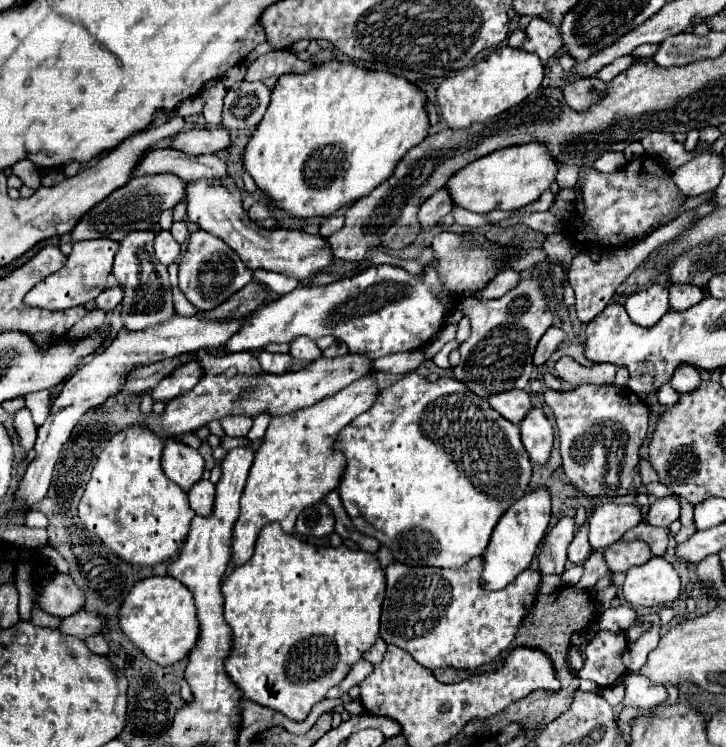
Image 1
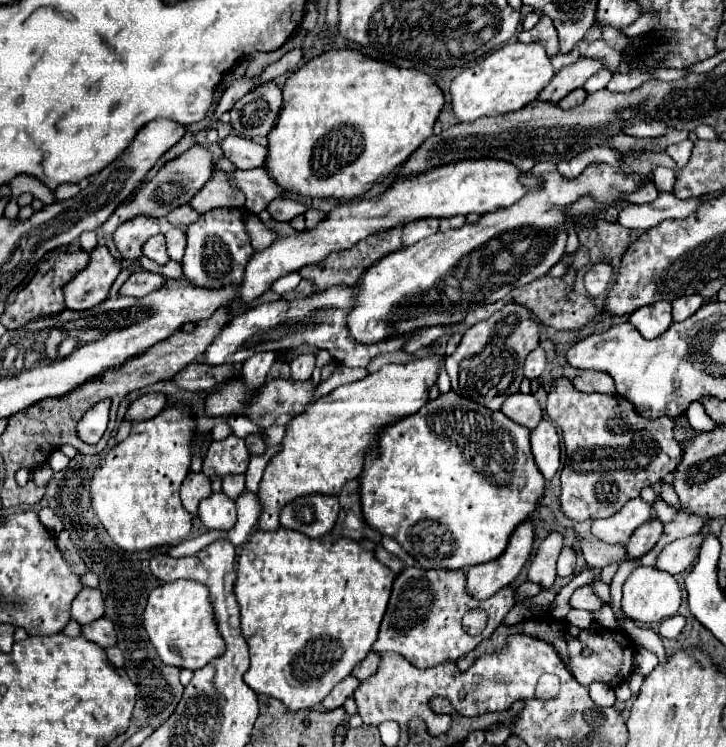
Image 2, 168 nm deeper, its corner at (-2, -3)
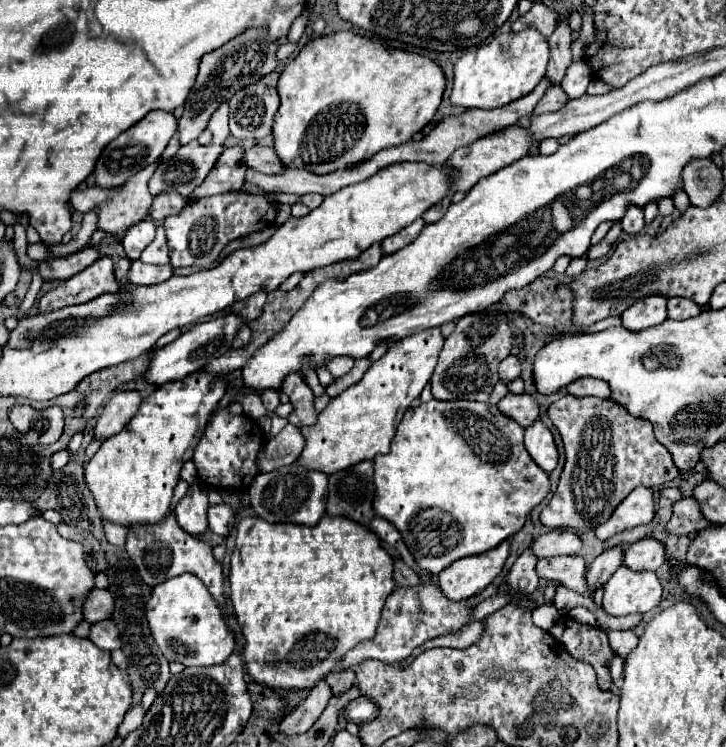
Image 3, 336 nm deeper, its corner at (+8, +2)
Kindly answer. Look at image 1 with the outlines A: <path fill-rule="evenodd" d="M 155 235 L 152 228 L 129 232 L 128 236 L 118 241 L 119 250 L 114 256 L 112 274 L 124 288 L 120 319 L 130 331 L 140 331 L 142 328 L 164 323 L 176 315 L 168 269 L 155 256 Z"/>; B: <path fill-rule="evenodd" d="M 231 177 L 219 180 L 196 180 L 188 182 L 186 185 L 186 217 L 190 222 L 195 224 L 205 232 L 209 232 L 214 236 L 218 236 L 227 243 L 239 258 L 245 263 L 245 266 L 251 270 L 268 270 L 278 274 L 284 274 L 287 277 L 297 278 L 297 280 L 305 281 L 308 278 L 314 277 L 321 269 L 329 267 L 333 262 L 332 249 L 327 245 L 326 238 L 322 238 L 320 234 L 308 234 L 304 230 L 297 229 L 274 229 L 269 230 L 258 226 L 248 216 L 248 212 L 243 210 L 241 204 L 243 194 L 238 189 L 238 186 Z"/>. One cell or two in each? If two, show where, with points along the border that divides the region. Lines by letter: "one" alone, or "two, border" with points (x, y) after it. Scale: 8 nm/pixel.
A: one
B: one

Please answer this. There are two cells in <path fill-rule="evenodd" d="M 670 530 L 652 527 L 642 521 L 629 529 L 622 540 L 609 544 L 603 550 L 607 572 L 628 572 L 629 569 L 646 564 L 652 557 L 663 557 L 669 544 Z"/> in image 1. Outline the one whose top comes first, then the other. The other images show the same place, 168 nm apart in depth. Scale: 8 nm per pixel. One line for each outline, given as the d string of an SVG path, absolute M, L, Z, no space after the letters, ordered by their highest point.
M642 521L629 529L622 537L623 541L641 540L649 546L652 557L663 557L669 544L670 530L665 527L652 527L647 521Z
M618 540L609 544L603 550L607 572L612 575L617 572L628 572L629 569L646 564L652 558L652 552L647 543L641 540Z

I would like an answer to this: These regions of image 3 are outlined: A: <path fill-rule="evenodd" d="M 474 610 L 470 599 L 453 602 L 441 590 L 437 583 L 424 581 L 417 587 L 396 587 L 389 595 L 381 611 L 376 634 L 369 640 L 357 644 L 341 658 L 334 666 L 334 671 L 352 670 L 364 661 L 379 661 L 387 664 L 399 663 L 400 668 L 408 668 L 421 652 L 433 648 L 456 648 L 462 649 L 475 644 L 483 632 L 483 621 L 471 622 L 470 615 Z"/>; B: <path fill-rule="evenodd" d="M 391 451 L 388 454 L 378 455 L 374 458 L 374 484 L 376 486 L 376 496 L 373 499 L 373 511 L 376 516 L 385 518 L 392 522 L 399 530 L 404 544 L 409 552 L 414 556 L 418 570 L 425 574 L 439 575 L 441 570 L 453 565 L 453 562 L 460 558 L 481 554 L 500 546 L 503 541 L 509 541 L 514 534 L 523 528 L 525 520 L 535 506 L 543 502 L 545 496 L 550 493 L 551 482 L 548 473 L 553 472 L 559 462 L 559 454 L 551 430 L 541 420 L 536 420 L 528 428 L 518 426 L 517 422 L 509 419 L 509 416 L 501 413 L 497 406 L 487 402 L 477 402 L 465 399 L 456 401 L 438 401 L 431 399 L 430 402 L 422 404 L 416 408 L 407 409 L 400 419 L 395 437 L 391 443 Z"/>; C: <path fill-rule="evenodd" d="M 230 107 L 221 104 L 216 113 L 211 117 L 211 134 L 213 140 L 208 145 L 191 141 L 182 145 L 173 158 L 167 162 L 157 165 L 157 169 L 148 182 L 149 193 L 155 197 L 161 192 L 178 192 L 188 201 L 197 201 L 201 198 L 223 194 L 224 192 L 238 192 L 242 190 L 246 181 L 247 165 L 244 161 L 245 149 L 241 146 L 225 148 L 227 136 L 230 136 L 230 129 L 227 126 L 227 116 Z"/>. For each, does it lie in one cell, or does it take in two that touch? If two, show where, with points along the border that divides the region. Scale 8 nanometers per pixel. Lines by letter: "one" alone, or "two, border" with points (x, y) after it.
A: two, border (470, 622), (457, 630), (442, 633), (437, 637), (424, 641), (399, 663)
B: two, border (524, 429), (524, 448), (530, 457), (547, 473)
C: two, border (225, 148), (220, 153), (207, 176), (192, 191), (188, 198)

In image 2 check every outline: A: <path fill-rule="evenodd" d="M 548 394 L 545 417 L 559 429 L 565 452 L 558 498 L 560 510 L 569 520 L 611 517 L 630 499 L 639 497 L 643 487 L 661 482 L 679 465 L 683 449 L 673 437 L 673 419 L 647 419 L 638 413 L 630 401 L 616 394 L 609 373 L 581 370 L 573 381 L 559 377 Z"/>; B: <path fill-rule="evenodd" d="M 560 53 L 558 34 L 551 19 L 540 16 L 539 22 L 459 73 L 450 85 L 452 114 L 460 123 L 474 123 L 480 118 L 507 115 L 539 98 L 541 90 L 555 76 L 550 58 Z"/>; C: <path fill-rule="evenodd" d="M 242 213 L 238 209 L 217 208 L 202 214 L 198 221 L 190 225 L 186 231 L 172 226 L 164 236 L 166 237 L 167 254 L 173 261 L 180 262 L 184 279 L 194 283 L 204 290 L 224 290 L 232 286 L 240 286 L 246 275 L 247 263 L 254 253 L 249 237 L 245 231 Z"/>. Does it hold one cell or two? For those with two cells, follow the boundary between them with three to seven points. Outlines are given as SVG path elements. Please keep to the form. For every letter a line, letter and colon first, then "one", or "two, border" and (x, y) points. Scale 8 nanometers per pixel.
A: two, border (571, 381), (570, 383), (582, 392), (615, 394)
B: two, border (516, 39), (523, 43), (539, 42), (550, 57)
C: two, border (186, 231), (186, 242), (180, 261)

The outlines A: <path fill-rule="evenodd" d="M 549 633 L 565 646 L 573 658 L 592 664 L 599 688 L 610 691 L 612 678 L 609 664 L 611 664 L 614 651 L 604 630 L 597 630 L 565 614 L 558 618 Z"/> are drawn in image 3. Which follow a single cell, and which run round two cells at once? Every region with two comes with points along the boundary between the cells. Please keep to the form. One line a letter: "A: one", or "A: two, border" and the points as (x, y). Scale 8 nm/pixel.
A: one

